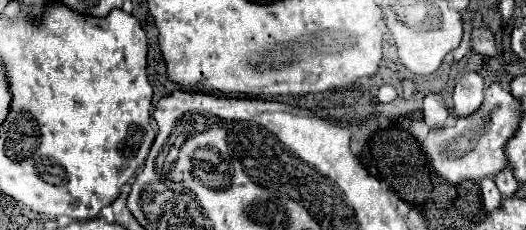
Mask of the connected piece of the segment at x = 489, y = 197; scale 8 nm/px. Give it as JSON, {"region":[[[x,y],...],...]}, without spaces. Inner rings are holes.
{"region":[[[487,176],[485,180],[481,180],[481,190],[483,190],[483,204],[485,204],[485,210],[491,212],[491,210],[499,208],[499,204],[501,204],[501,192],[499,192],[497,186],[495,186],[495,178]]]}

